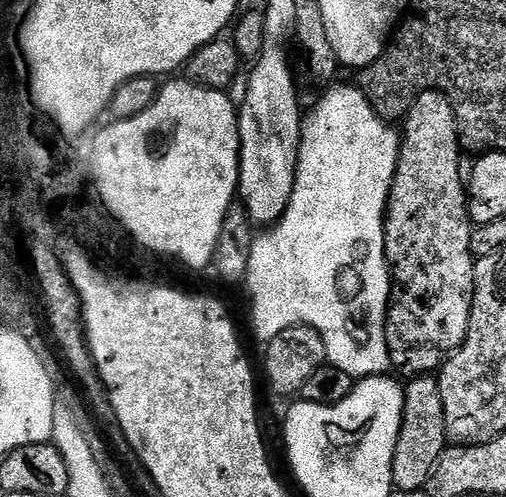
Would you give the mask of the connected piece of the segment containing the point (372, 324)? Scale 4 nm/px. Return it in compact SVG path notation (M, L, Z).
M355 84L336 85L317 105L312 113L312 121L305 120L302 125L300 160L296 162L296 186L290 203L280 220L267 230L264 238L253 240L252 254L248 257L248 293L252 296L252 329L261 343L274 340L282 331L295 325L309 325L324 336L327 364L351 374L354 379L378 377L393 368L390 347L386 343L388 326L388 302L392 293L392 268L388 264L386 243L384 242L385 217L388 215L389 197L395 183L396 165L399 163L401 134L391 129L389 122L377 113L370 99Z

